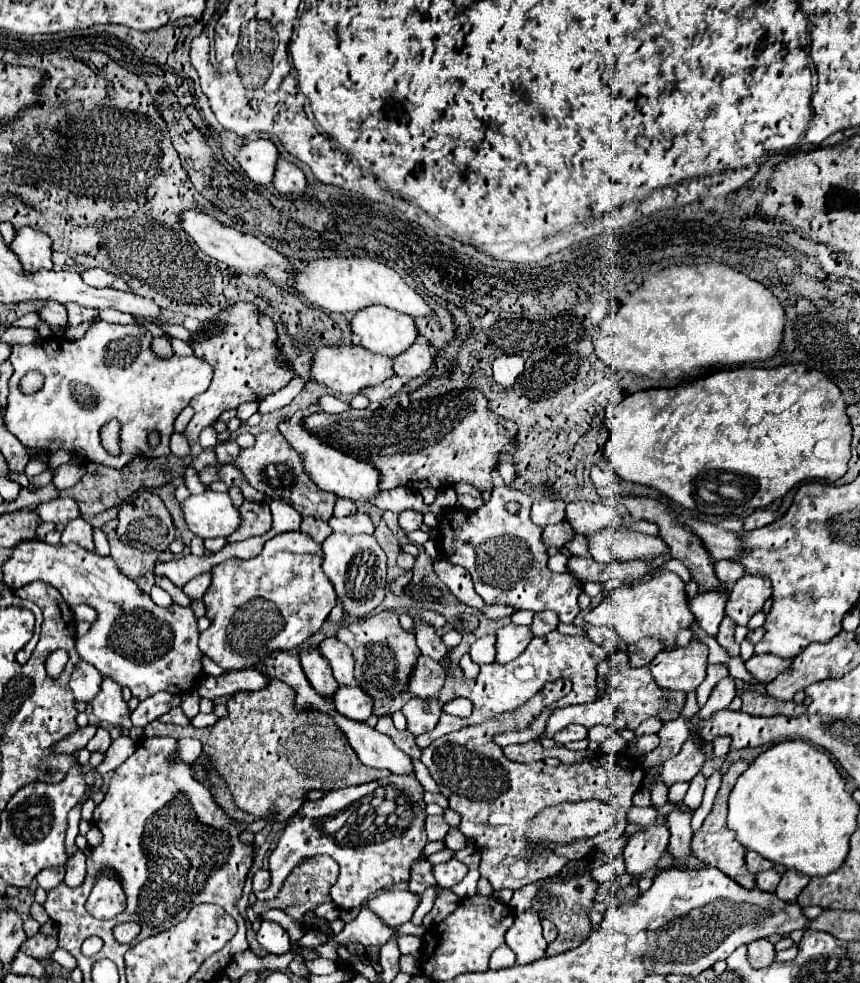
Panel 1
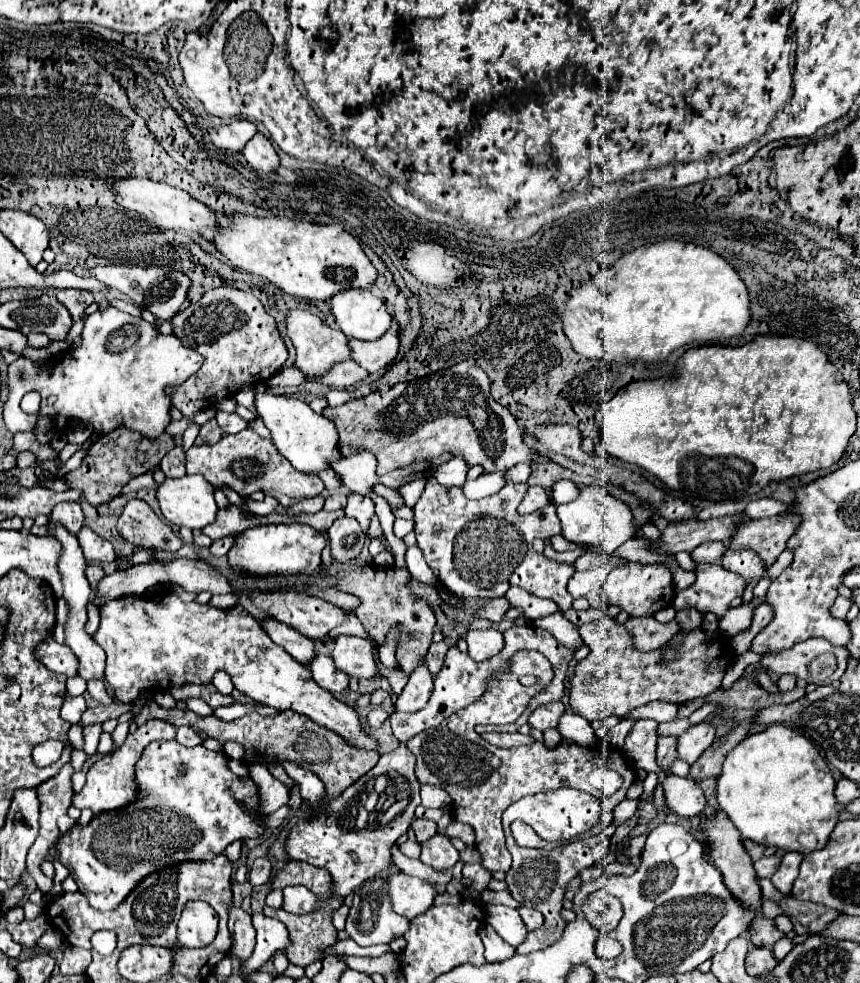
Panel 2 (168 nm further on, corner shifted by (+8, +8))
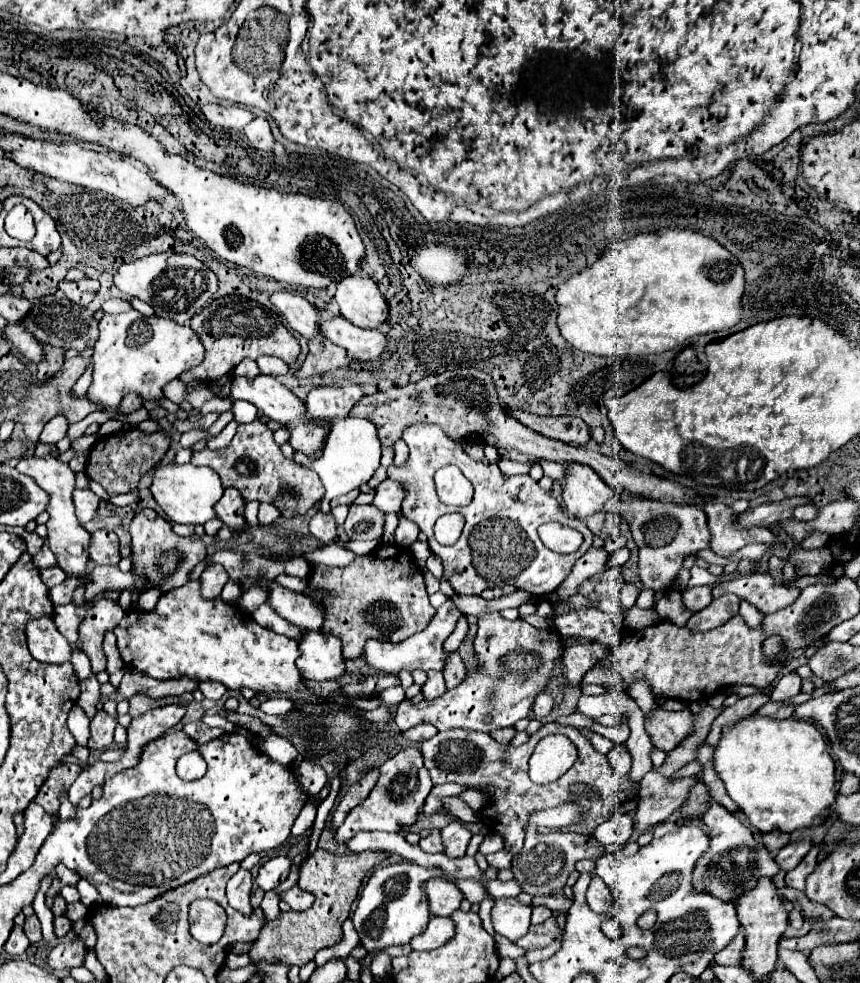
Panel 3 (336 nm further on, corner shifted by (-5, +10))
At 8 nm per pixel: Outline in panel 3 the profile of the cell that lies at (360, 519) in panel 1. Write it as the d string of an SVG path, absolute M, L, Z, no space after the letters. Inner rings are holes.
M385 479L377 487L373 505L377 505L385 513L397 513L399 515L403 499L405 499L405 487L403 487L403 483L393 481L393 479Z

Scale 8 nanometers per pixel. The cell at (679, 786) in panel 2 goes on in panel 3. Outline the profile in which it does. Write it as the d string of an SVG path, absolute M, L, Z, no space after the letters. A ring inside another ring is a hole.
M713 803L701 819L709 829L711 847L695 863L693 889L697 893L711 893L713 897L719 897L721 901L735 903L735 897L741 897L743 893L751 891L761 877L773 877L779 871L779 865L777 865L773 853L769 853L765 847L763 847L763 851L757 851L757 843L753 839L751 829L745 827L737 819L737 815L729 813L725 807L721 807L719 803ZM729 849L733 849L733 851L729 851ZM709 869L715 871L715 877L707 881L705 875Z

